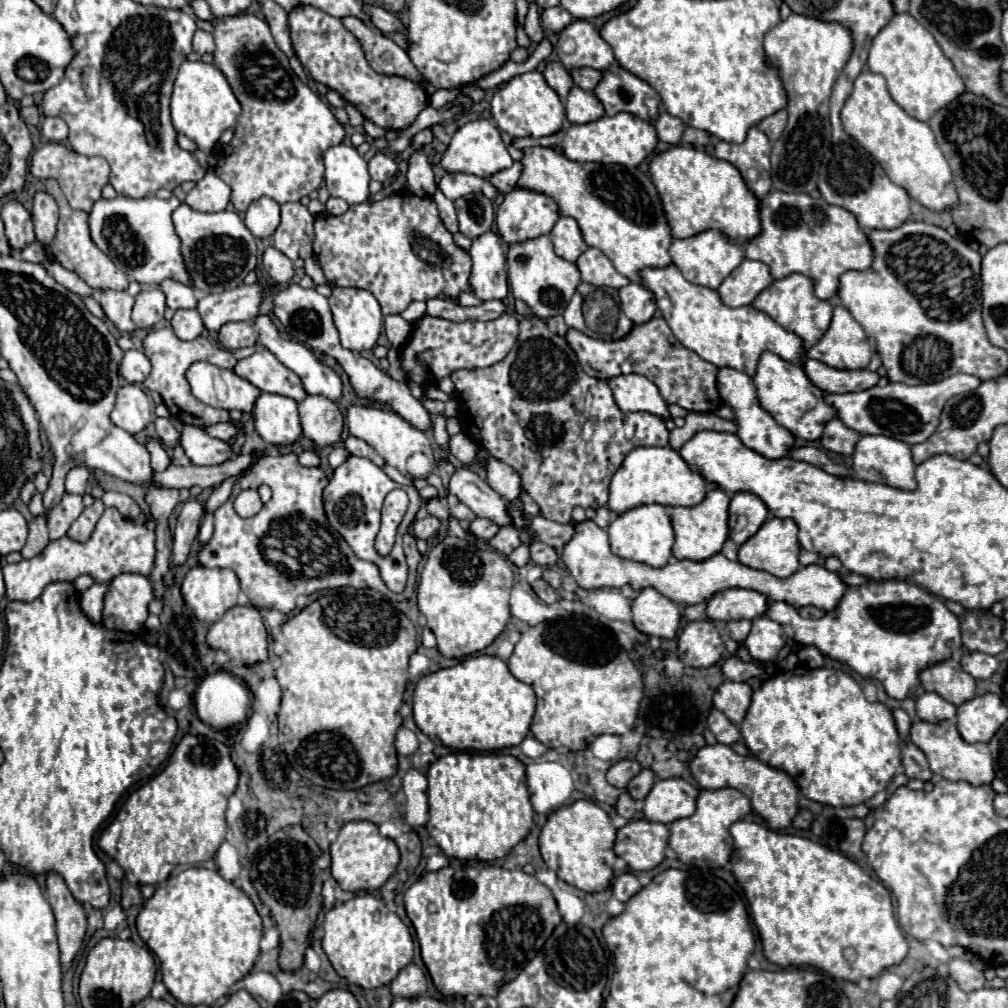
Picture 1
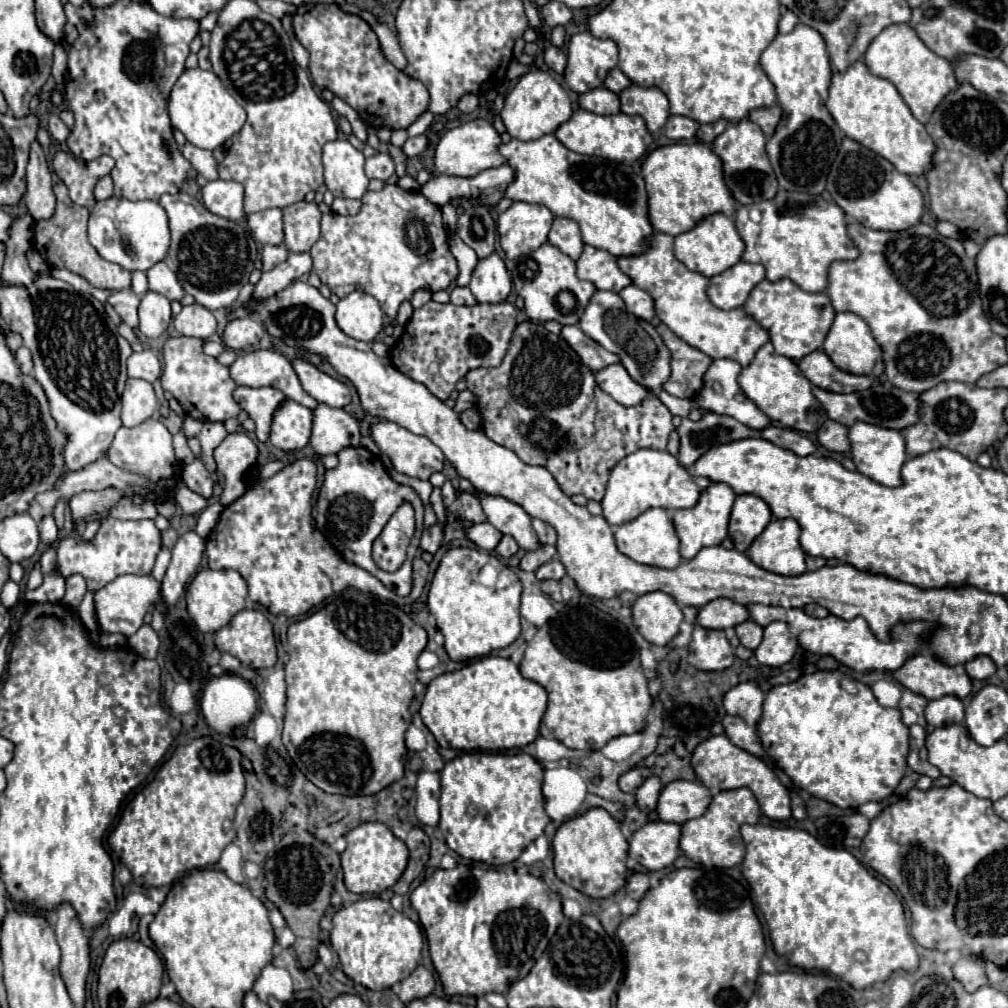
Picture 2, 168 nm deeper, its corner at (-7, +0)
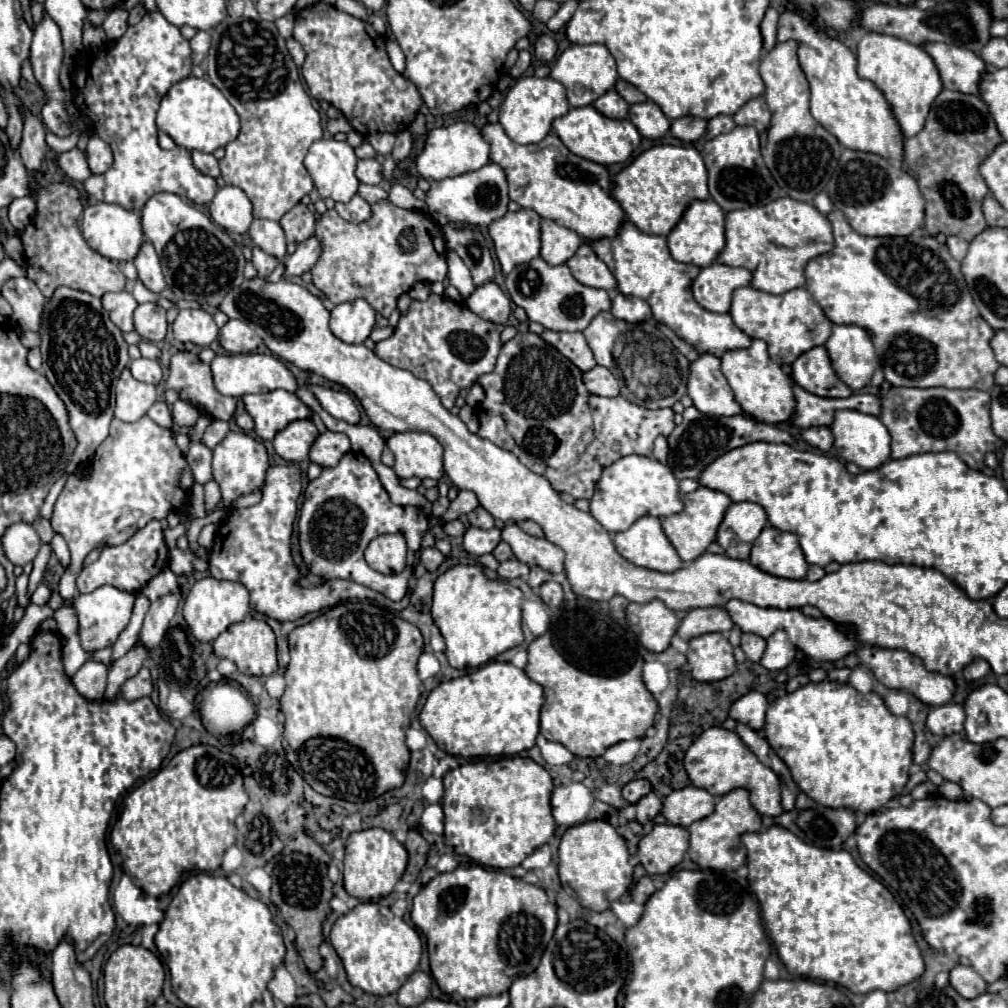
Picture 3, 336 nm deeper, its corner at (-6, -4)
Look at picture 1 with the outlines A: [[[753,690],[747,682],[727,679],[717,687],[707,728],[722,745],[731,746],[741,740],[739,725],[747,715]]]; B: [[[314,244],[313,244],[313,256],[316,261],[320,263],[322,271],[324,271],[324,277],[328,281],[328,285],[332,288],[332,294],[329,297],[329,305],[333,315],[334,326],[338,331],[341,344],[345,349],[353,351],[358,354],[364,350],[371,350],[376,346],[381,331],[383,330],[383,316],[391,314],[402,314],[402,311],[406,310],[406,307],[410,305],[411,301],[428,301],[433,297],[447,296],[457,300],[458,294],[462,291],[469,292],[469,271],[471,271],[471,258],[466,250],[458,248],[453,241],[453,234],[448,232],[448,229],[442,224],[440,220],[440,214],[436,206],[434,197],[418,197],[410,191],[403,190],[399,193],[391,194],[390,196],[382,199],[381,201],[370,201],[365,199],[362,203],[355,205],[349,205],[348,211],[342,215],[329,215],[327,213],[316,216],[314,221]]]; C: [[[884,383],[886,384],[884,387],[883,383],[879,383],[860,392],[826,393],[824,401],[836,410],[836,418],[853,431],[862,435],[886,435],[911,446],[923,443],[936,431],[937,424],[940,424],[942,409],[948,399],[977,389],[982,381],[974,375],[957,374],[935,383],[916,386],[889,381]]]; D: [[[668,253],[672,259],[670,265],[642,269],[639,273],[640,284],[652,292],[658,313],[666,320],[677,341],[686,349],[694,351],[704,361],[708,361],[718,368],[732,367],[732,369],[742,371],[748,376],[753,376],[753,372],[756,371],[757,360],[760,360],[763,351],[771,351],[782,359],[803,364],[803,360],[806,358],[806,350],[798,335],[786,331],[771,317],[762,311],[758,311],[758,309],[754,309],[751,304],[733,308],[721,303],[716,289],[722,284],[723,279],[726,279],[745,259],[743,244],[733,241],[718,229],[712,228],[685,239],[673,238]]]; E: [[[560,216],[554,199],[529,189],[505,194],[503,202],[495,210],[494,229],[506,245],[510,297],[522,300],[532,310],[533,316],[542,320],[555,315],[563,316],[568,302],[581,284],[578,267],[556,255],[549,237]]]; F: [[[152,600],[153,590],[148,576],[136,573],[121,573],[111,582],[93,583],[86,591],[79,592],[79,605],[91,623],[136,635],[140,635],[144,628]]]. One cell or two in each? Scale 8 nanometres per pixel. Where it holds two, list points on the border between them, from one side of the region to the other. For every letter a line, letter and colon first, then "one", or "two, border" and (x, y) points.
A: two, border (713, 708), (720, 710), (738, 726)
B: two, border (332, 288), (335, 286), (364, 288), (375, 298), (383, 315)
C: one
D: two, border (673, 262), (688, 280), (709, 286), (715, 290)
E: two, border (548, 235), (542, 234), (506, 245)
F: two, border (109, 582), (103, 595), (101, 623)

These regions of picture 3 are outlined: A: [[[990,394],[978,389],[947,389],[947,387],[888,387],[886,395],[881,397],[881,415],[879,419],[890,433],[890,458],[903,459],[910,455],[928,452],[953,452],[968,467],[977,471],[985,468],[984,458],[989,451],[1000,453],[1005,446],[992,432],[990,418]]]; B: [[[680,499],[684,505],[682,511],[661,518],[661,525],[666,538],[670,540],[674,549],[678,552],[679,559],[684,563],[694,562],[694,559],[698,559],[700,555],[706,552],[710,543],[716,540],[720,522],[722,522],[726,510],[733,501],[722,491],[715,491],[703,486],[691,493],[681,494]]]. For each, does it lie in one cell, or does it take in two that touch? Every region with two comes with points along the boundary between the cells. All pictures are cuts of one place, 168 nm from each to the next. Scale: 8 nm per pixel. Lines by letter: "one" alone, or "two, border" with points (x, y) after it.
A: one
B: one

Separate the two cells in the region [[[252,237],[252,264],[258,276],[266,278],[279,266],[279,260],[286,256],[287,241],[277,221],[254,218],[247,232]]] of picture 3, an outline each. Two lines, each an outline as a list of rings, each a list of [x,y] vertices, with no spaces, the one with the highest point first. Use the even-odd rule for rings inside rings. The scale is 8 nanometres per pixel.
[[[254,218],[247,232],[252,237],[252,246],[258,246],[264,253],[283,260],[286,256],[287,241],[284,231],[277,221]]]
[[[252,246],[252,264],[254,265],[254,268],[256,268],[256,272],[258,272],[258,276],[262,278],[266,278],[269,275],[272,274],[272,271],[274,271],[279,266],[279,259],[274,258],[272,255],[268,255],[267,253],[264,253],[262,249],[258,246]]]

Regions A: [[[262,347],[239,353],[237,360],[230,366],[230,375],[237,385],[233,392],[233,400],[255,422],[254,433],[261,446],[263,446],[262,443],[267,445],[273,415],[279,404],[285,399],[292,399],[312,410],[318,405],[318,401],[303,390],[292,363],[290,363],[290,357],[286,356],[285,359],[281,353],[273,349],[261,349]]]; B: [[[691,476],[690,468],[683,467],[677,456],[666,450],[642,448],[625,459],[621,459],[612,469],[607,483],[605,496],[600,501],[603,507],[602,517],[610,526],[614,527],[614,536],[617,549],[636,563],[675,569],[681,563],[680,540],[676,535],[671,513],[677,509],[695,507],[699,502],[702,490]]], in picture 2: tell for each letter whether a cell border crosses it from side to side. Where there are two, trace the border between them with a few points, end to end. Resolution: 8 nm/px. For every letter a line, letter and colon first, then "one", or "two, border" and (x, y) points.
A: two, border (237, 386), (274, 386), (286, 398)
B: two, border (670, 513), (662, 507), (651, 507), (634, 518), (614, 527)

